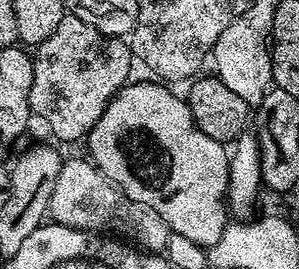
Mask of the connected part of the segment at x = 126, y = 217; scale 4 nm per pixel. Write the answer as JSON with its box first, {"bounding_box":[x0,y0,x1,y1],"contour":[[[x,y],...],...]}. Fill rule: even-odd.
{"bounding_box":[47,158,173,253],"contour":[[[68,158],[61,173],[57,173],[53,197],[47,206],[50,222],[82,231],[93,231],[104,237],[118,237],[120,240],[130,241],[138,250],[148,253],[166,252],[167,242],[173,239],[173,232],[167,228],[165,221],[161,221],[159,214],[133,201],[124,191],[114,187],[95,168],[94,163],[83,159]]]}

